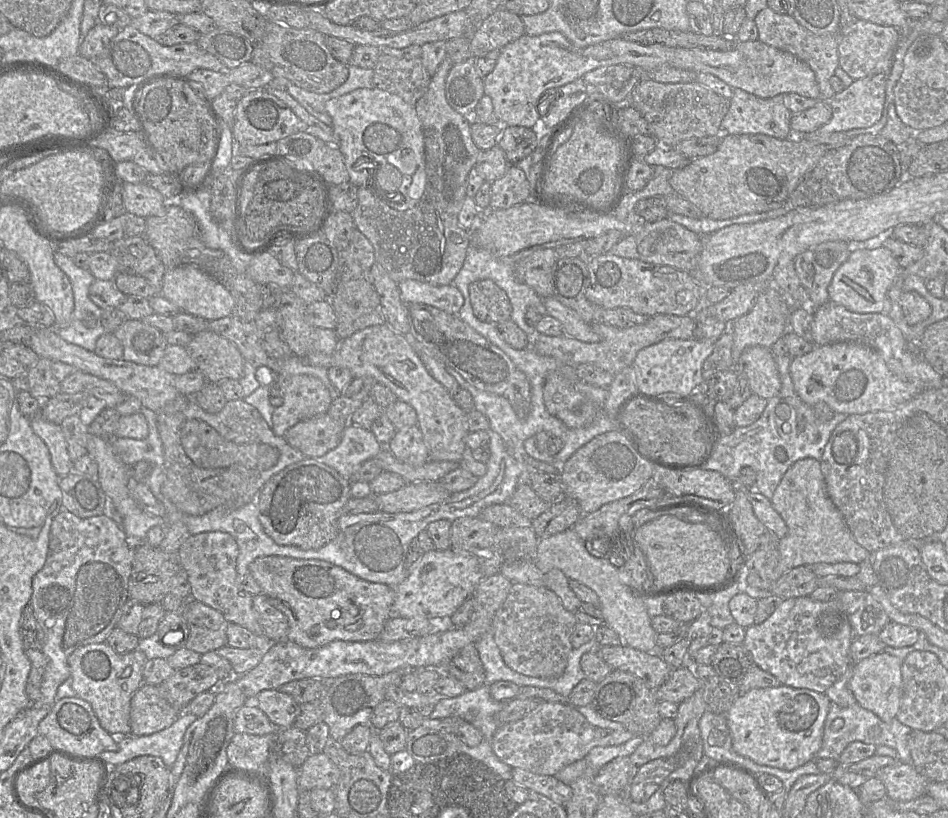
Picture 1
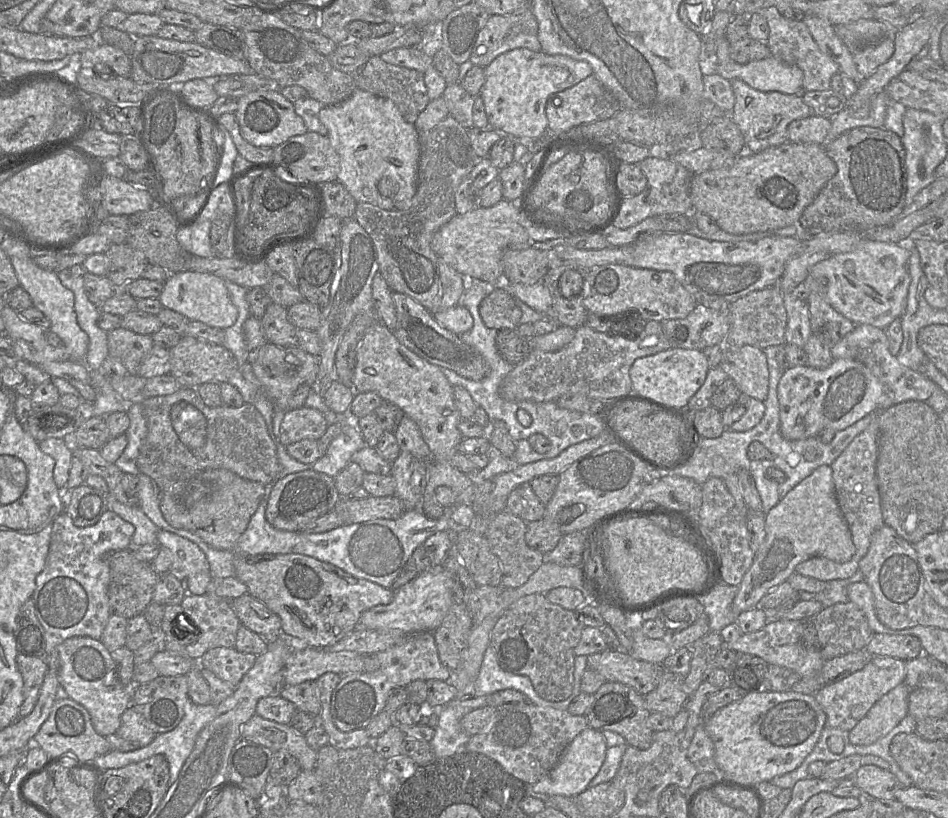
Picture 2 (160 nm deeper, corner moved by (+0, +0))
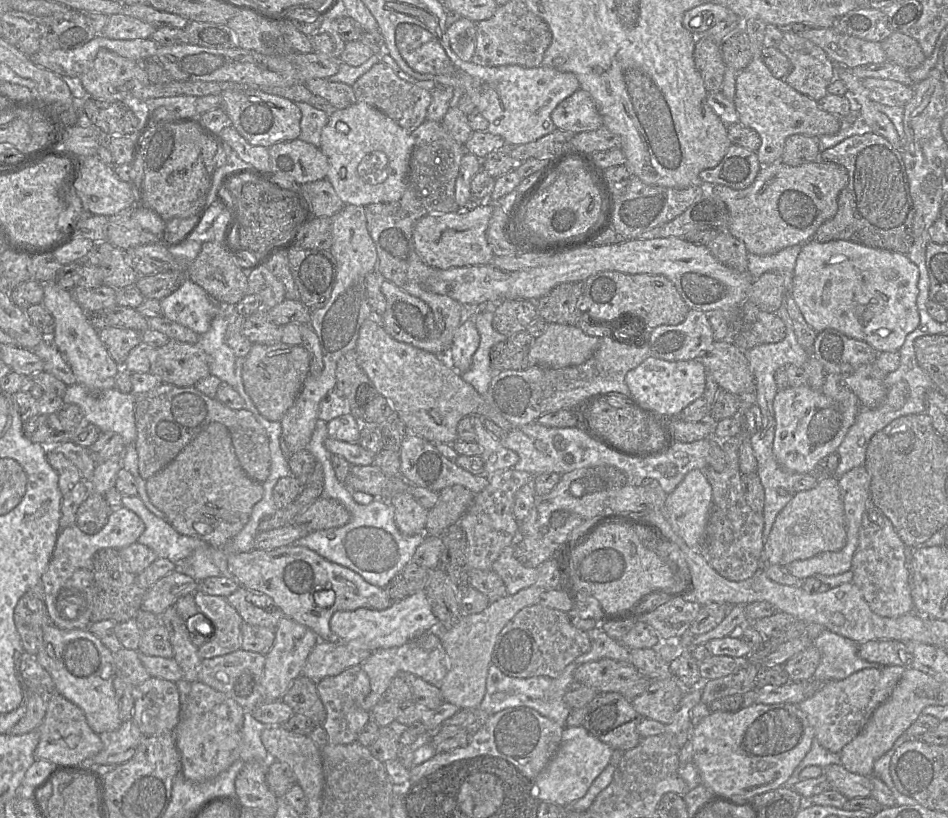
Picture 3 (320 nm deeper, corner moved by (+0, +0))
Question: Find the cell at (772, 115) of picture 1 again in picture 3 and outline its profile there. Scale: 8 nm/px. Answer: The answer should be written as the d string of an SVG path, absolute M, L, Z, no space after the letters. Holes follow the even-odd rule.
M758 18L742 19L743 30L747 33L750 41L751 61L749 65L736 74L734 106L738 114L738 123L755 130L761 140L759 148L756 150L758 161L763 167L780 161L786 139L794 134L819 137L822 135L834 135L841 129L841 119L829 112L819 108L817 101L796 91L788 85L784 79L776 78L772 75L762 60L762 49L764 47L764 35L766 23Z

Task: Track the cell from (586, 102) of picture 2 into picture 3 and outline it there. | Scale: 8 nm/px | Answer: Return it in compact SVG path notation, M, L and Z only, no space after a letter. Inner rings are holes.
M579 88L563 100L551 113L556 129L572 133L594 131L603 125L603 119L588 92Z

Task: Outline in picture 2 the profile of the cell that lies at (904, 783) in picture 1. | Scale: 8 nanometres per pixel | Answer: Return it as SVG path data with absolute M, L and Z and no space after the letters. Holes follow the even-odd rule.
M875 765L861 766L854 773L853 783L863 795L875 799L895 799L895 792L901 787L890 770Z

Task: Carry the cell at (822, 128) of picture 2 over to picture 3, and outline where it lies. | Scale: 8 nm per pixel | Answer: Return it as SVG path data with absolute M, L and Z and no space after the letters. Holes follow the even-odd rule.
M794 134L784 145L780 161L789 166L799 166L820 159L819 138Z

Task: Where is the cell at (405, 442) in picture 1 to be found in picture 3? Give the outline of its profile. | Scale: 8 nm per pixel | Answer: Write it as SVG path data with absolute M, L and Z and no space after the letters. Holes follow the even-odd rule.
M399 493L389 501L394 507L394 519L404 535L424 533L428 510L409 493Z

